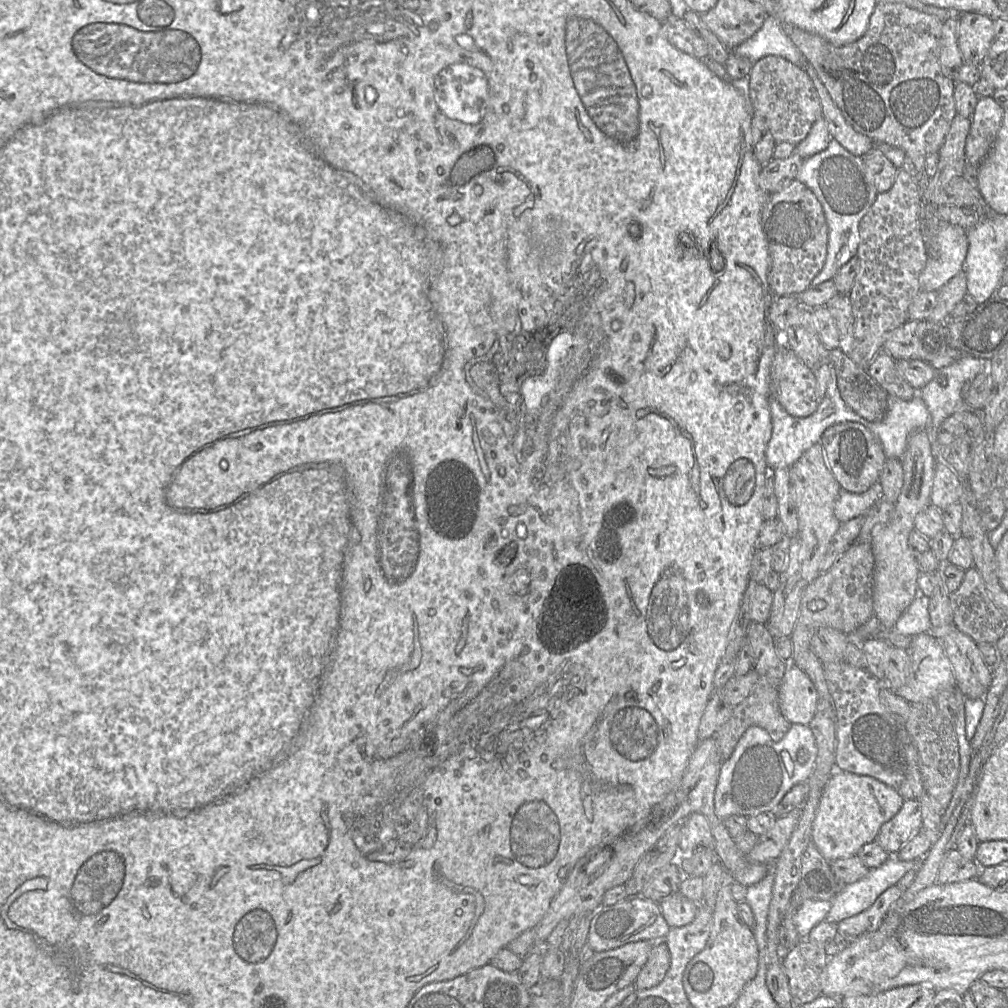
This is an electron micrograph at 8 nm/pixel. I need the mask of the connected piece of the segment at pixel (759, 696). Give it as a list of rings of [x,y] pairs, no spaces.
[[[751,622],[748,626],[747,641],[753,652],[753,667],[759,679],[749,695],[734,707],[731,717],[714,733],[722,762],[733,753],[735,746],[744,732],[751,726],[766,730],[774,742],[781,740],[791,727],[791,723],[783,716],[778,703],[778,689],[786,670],[786,662],[775,651],[775,639],[768,631],[767,625]]]

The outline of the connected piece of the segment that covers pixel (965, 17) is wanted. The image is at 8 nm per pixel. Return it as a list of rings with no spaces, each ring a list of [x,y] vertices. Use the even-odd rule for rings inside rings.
[[[977,12],[957,15],[958,47],[965,64],[981,65],[995,40],[993,19]]]

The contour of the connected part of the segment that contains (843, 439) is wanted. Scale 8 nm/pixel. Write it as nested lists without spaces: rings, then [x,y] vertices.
[[[857,422],[832,425],[824,431],[820,443],[828,467],[843,490],[860,494],[879,483],[879,477],[887,458],[878,437],[864,425]]]

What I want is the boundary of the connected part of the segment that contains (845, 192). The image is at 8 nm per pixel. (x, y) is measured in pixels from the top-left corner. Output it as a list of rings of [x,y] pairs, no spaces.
[[[831,138],[827,148],[804,159],[796,179],[806,185],[822,205],[828,225],[825,263],[810,286],[832,280],[837,272],[856,255],[860,242],[859,223],[874,203],[878,192],[861,157],[854,156]]]

